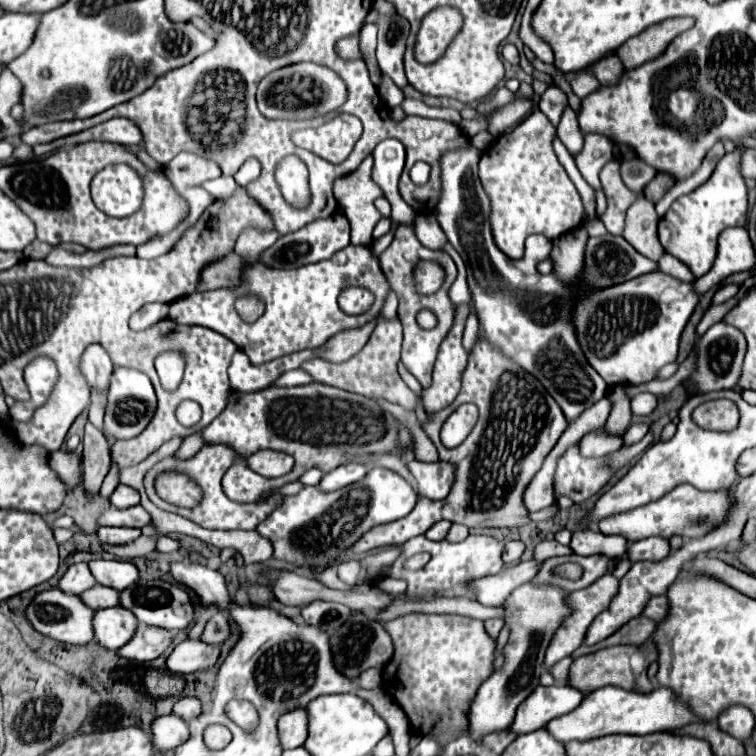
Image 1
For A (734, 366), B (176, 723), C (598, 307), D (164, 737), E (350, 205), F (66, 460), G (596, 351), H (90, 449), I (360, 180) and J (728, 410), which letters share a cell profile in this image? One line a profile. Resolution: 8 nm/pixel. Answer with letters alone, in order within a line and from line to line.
A
B D
C G
E I
F
H
J

